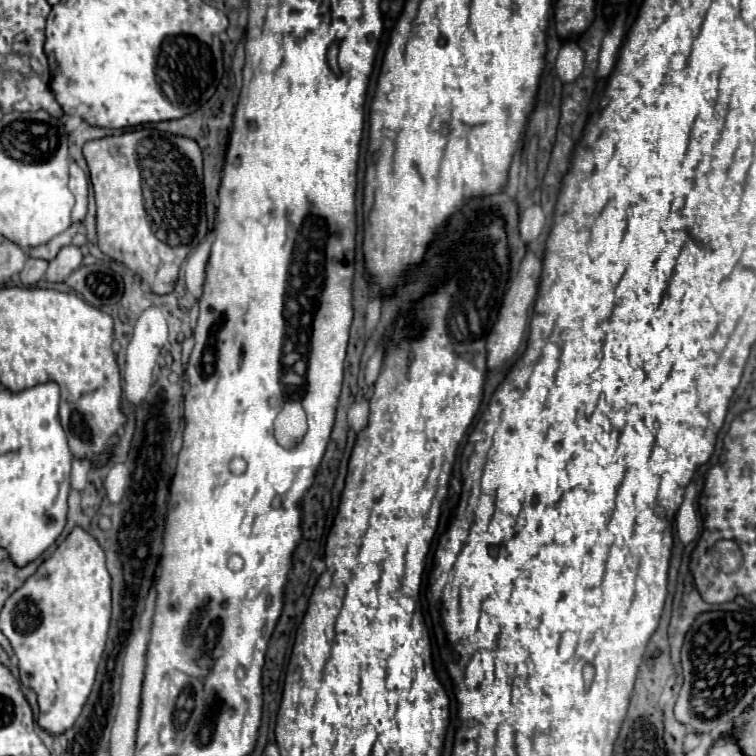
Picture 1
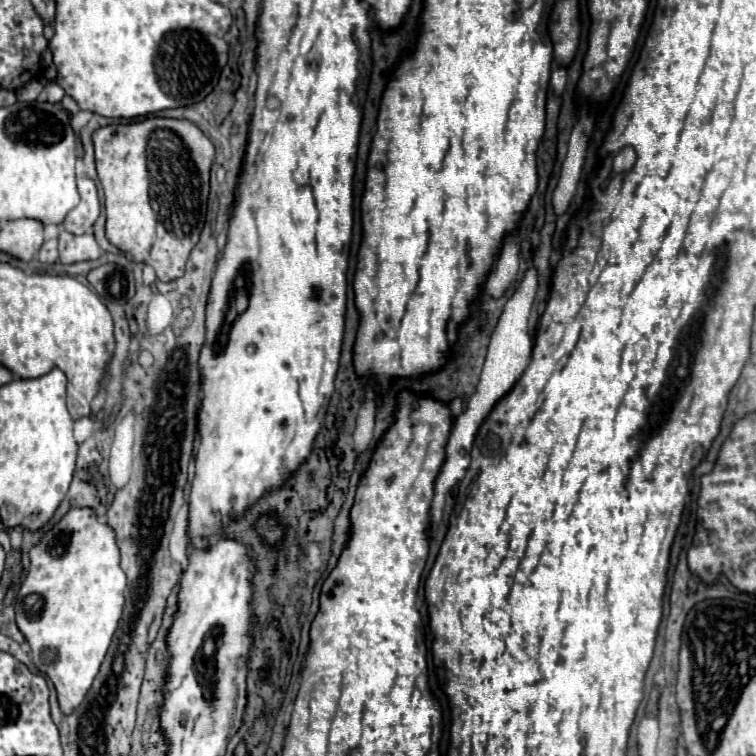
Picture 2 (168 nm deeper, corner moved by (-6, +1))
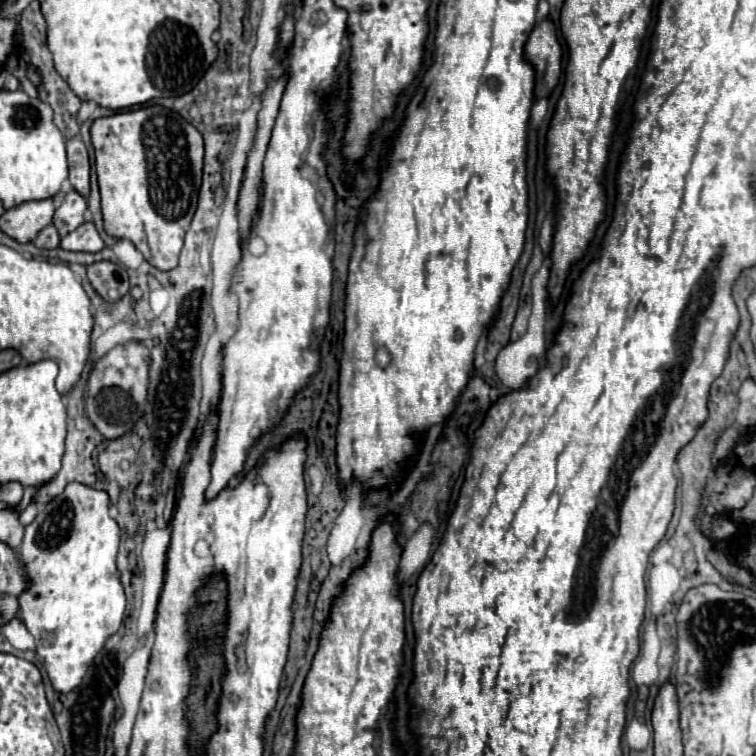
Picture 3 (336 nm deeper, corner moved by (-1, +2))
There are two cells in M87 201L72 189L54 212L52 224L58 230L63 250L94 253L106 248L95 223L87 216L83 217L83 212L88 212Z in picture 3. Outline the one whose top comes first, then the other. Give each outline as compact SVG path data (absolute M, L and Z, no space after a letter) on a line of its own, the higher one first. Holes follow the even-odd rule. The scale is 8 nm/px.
M72 189L65 195L63 204L59 206L54 212L52 224L58 230L60 239L77 230L88 219L87 216L83 217L83 212L88 212L87 199L79 194L78 191Z
M87 219L82 226L74 230L63 239L60 239L60 247L72 252L99 252L106 248L95 223Z

